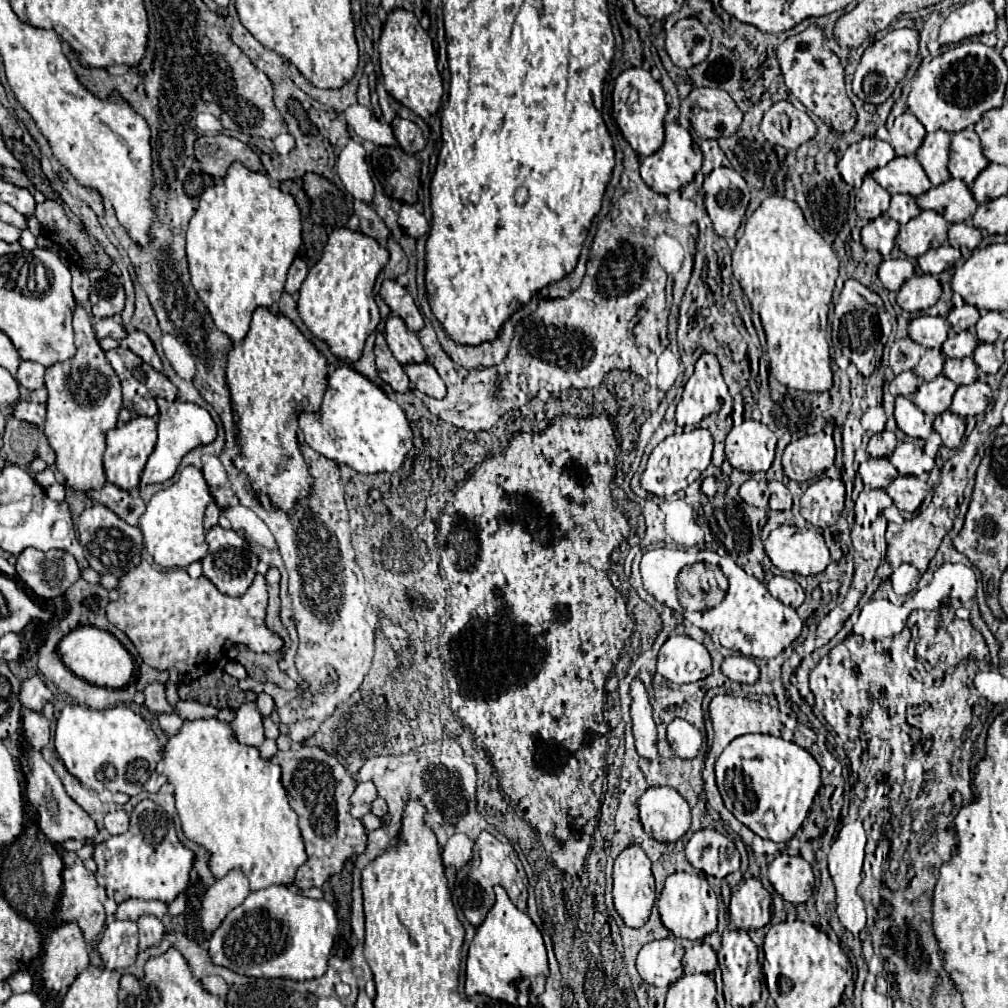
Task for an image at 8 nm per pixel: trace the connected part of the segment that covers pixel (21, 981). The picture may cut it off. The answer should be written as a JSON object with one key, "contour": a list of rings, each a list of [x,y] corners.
{"contour":[[[15,972],[15,974],[11,974],[11,978],[7,982],[15,994],[31,990],[31,974],[29,972]]]}

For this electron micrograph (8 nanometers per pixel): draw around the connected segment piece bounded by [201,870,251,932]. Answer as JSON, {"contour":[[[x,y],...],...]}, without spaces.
{"contour":[[[231,870],[227,876],[219,878],[203,896],[201,926],[205,932],[213,932],[223,918],[237,908],[249,896],[249,880],[243,870]]]}

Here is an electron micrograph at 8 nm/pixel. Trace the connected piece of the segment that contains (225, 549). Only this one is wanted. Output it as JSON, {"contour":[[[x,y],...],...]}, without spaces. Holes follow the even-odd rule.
{"contour":[[[217,524],[207,532],[207,544],[209,544],[209,554],[201,560],[203,576],[207,576],[227,596],[243,596],[257,574],[255,566],[259,562],[259,558],[247,550],[247,540],[243,536],[239,536],[235,530],[225,530]],[[243,544],[245,544],[245,552],[247,552],[245,564],[243,564]],[[249,558],[251,558],[251,562],[247,562]]]}

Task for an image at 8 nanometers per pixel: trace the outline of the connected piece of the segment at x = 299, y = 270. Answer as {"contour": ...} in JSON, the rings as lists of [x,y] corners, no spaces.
{"contour":[[[295,258],[289,272],[287,272],[287,282],[285,282],[285,292],[289,294],[297,294],[297,290],[301,288],[303,280],[307,278],[307,264],[301,258]]]}

